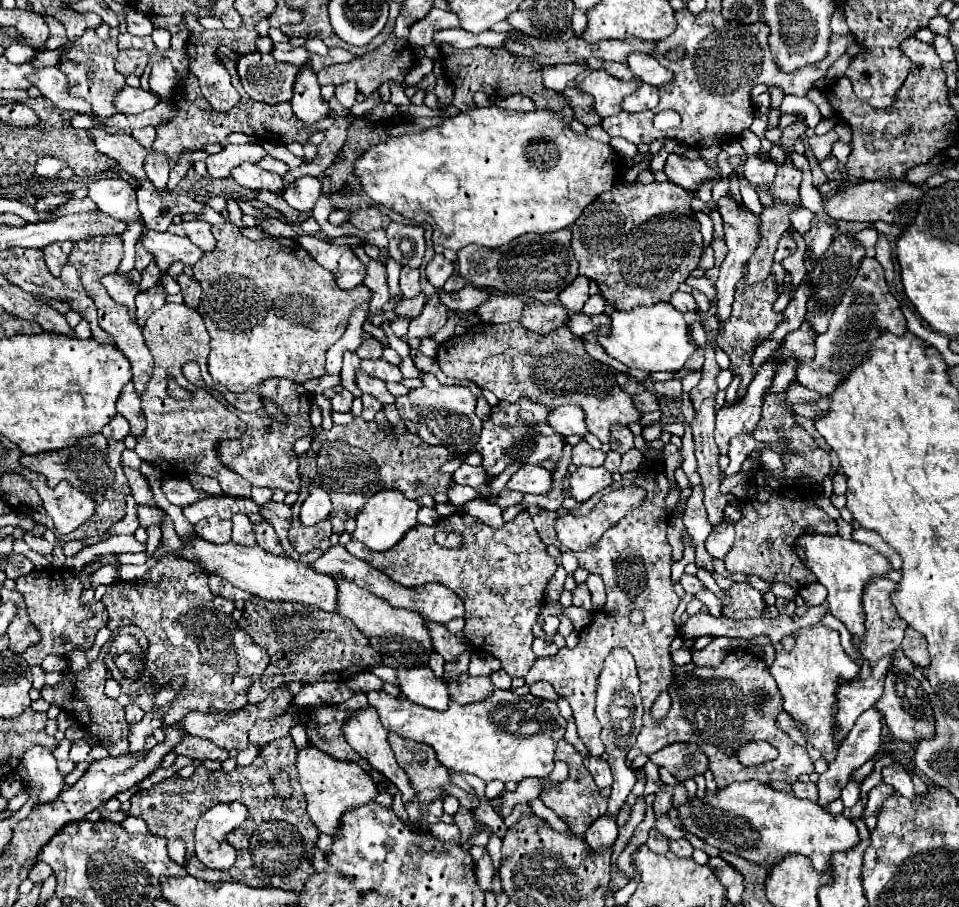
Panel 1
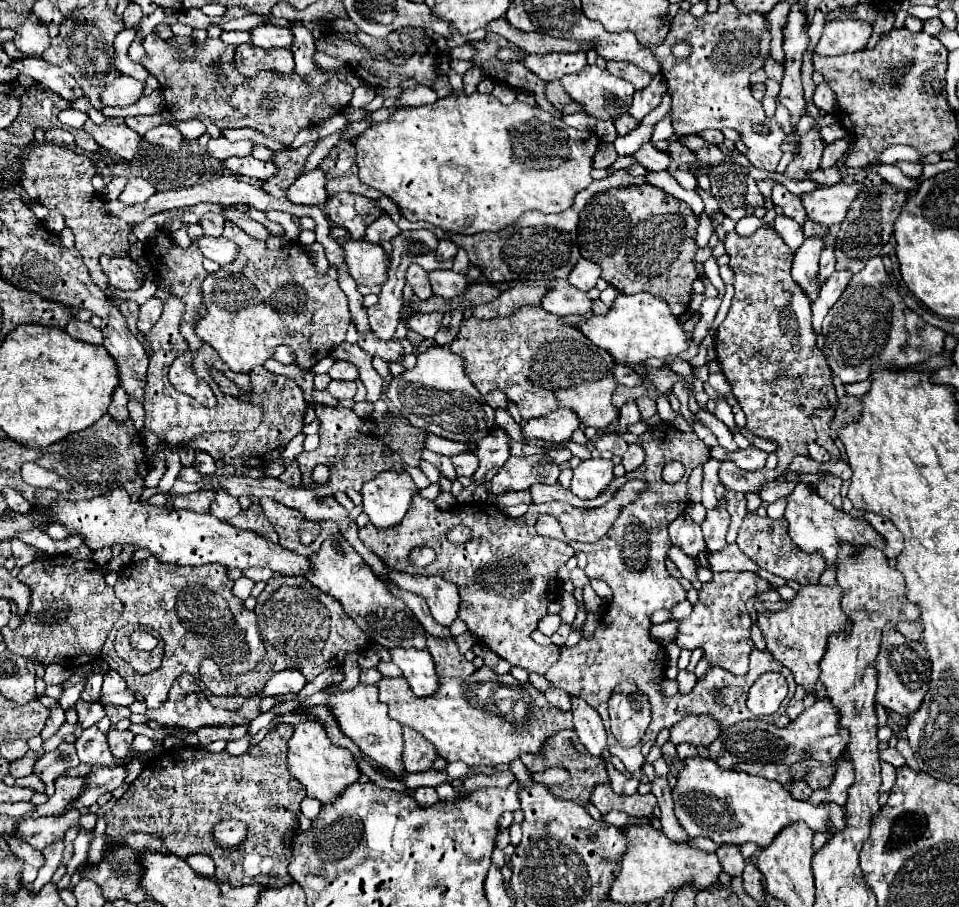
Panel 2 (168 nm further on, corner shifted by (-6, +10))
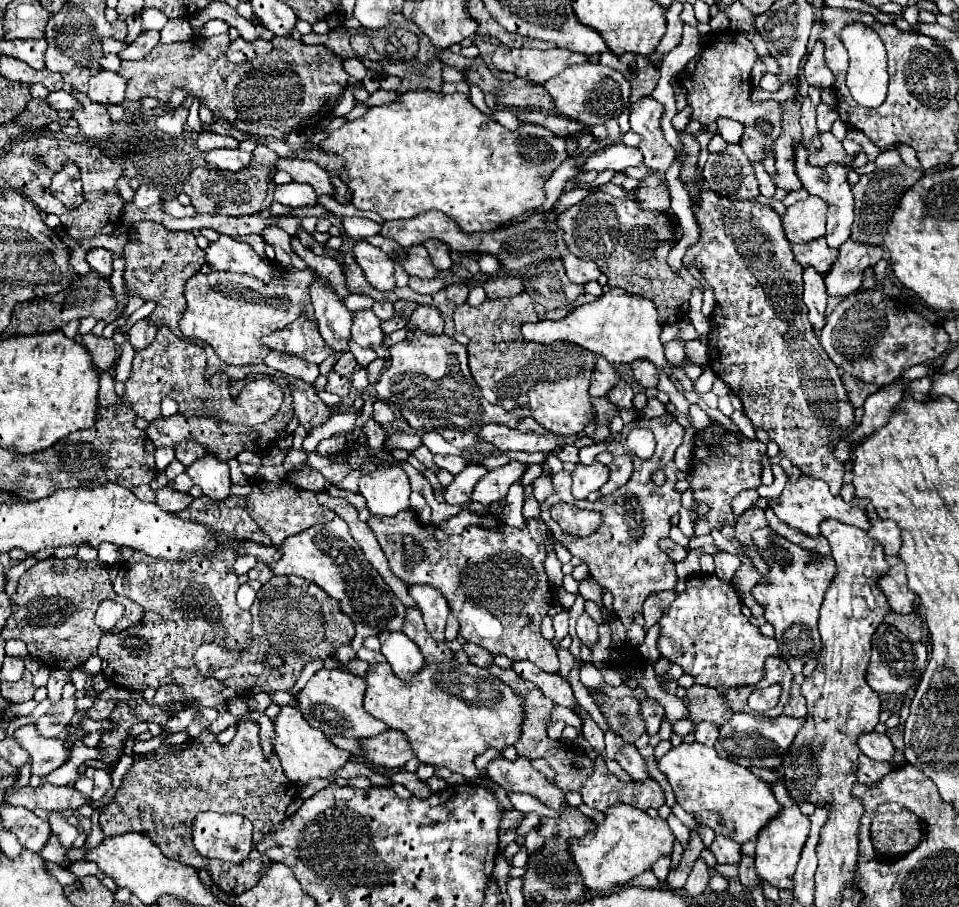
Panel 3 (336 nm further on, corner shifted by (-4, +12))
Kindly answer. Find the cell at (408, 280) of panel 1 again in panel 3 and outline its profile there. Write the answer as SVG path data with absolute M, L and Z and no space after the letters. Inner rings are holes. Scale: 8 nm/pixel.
M410 277L410 289L414 289L416 293L422 293L422 295L432 295L444 287L446 287L446 281L442 277L434 277L434 279Z

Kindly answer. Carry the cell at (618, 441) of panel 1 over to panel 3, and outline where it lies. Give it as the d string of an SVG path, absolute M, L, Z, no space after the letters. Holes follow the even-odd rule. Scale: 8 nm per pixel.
M620 379L620 381L610 389L610 393L608 393L608 399L610 399L614 405L624 407L624 409L632 409L632 397L634 397L634 391L632 391L632 387L630 387L624 379Z

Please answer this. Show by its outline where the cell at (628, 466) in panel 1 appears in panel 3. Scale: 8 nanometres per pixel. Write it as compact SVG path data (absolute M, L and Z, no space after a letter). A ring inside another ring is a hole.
M620 455L620 457L614 457L614 461L608 465L608 469L610 469L610 477L600 487L600 495L610 495L618 487L628 483L628 479L632 475L632 461L628 455Z

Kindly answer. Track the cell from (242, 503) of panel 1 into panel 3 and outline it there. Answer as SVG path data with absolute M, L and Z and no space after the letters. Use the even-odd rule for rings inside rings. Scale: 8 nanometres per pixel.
M164 487L164 489L156 491L156 505L168 513L176 513L176 511L188 507L190 503L192 503L192 497L188 493L174 491L172 487Z

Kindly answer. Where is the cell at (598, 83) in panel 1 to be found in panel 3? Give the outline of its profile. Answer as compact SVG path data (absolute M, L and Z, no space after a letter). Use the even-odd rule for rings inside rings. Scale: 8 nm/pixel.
M592 63L572 65L564 69L562 73L546 81L544 89L552 97L554 107L566 119L572 119L590 127L618 117L628 107L628 95L630 95L630 83L624 75L620 75L618 71L606 65L592 65Z

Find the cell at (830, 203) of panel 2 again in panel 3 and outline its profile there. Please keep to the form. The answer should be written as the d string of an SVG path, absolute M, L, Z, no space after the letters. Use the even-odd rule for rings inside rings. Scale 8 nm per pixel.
M808 197L788 207L782 215L782 227L792 245L808 243L824 237L826 229L826 207L818 197Z

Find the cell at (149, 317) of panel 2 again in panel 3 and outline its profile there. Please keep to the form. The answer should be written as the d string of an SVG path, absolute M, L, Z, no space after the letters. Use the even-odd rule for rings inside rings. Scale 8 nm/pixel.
M140 319L130 331L128 331L128 341L136 351L146 349L156 337L156 329L152 329L152 325L148 325L146 319Z

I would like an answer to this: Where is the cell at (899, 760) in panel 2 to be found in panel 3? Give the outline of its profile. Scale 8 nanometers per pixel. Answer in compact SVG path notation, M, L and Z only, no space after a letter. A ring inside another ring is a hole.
M862 733L858 739L858 747L864 755L876 761L892 761L894 755L894 745L886 733Z

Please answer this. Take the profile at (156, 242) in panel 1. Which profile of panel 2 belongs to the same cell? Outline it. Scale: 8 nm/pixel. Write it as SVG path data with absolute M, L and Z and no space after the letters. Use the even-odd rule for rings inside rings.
M204 235L204 237L194 239L192 243L202 251L204 257L216 261L218 265L226 265L226 263L234 261L234 257L236 257L236 245L230 243L224 237L208 237L208 235Z

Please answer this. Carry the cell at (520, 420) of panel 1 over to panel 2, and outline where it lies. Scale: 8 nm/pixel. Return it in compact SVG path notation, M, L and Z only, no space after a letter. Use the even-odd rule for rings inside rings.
M496 425L482 441L478 441L478 459L480 459L480 467L474 473L474 479L478 483L490 481L498 469L506 463L506 459L510 457L510 435L504 427Z

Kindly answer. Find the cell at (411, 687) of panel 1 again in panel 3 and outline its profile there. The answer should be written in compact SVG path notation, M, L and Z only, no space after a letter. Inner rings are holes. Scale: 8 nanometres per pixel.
M382 631L378 639L382 645L380 653L386 657L386 661L392 665L392 671L402 681L408 681L408 677L422 669L424 657L420 649L416 649L410 637L406 637L402 631Z

